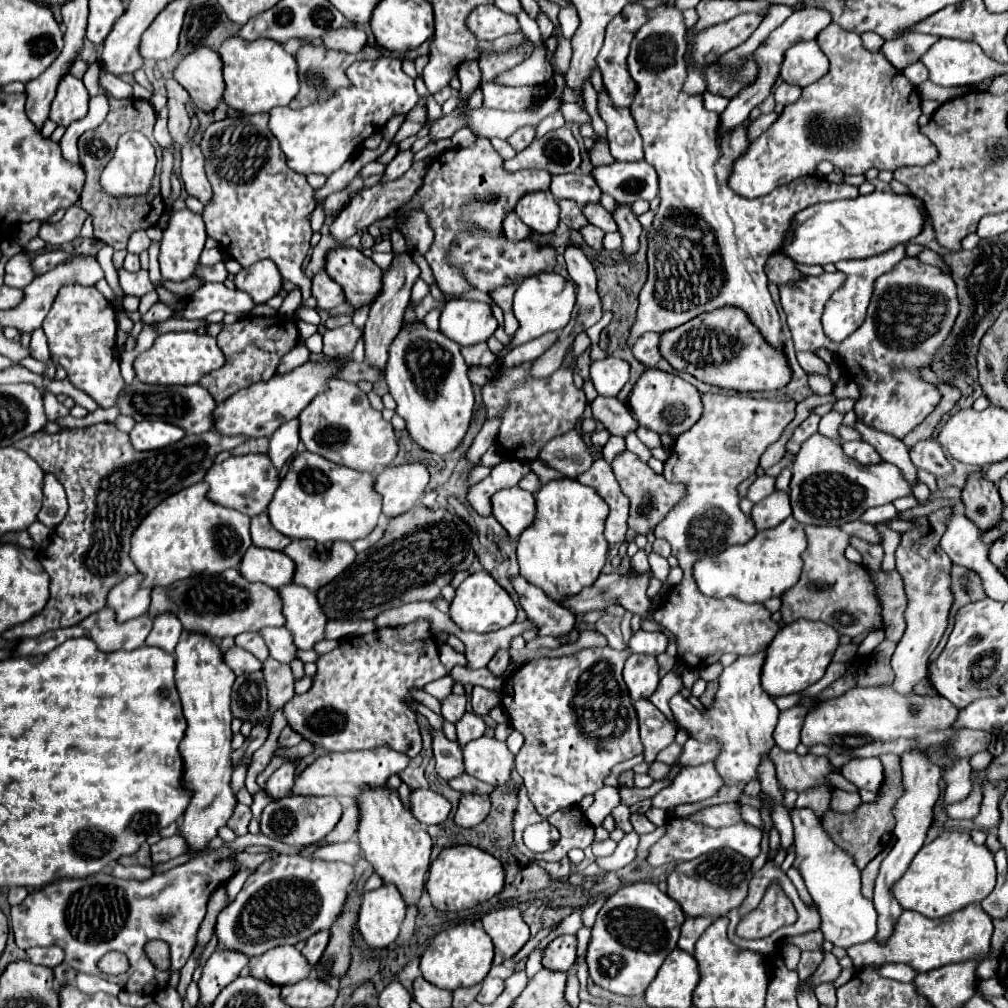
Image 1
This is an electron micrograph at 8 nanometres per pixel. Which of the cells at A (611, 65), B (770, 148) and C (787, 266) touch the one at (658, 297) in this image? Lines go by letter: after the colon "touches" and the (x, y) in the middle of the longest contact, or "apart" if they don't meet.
A: touches (628, 56)
B: touches (765, 193)
C: touches (765, 265)

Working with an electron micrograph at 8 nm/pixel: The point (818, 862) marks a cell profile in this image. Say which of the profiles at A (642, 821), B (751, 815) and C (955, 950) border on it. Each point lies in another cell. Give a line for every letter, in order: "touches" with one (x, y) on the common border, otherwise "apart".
A: apart
B: apart
C: touches (860, 943)

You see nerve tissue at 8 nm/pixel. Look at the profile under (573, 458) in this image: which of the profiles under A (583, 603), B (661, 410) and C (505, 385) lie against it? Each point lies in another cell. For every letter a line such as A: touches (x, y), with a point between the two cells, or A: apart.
A: apart
B: apart
C: touches (554, 437)

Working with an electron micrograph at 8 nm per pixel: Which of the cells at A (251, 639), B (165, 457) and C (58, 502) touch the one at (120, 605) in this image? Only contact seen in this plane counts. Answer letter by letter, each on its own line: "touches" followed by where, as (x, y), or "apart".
A: apart
B: touches (116, 586)
C: apart

